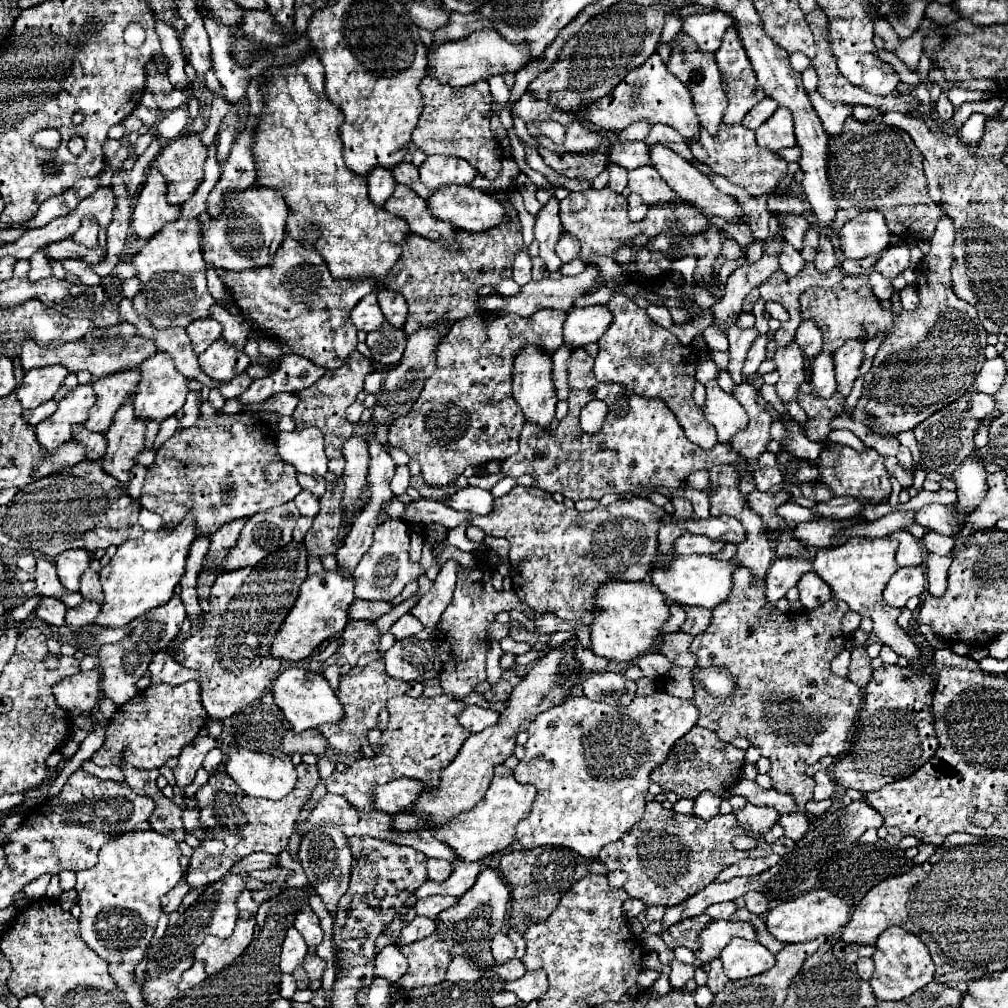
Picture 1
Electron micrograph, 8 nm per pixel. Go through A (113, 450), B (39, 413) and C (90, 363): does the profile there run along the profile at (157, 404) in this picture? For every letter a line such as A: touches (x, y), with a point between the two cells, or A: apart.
A: touches (135, 409)
B: apart
C: touches (148, 358)

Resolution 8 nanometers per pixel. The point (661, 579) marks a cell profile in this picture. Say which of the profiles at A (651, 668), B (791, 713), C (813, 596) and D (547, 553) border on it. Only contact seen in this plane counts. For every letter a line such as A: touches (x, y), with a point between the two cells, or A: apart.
A: apart
B: touches (730, 589)
C: apart
D: touches (649, 568)

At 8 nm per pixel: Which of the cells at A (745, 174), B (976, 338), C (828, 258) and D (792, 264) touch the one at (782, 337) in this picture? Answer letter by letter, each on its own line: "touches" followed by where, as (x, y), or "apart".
A: apart
B: touches (811, 287)
C: touches (821, 271)
D: touches (793, 275)

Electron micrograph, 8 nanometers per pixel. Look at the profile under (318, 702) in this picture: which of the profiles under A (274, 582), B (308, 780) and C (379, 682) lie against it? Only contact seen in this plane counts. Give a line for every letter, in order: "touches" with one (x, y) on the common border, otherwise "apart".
A: touches (276, 678)
B: apart
C: touches (343, 710)

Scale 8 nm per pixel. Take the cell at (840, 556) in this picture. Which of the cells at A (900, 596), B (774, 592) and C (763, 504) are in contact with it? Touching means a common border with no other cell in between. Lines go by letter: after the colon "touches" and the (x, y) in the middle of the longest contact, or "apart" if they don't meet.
A: touches (884, 589)
B: touches (813, 559)
C: apart

